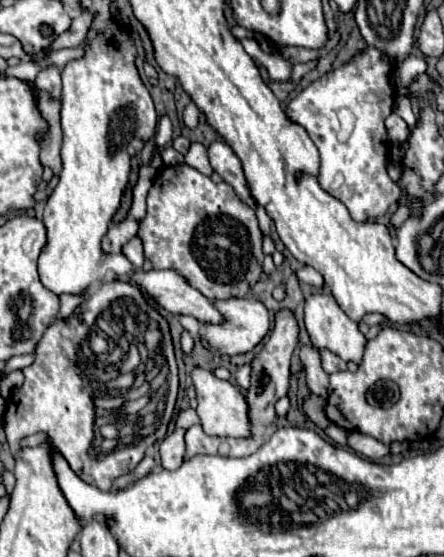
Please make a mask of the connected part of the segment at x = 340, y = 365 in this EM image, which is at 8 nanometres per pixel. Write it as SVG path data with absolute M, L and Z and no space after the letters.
M323 349L321 351L321 361L323 361L323 369L325 369L325 373L333 373L333 371L345 371L347 369L347 363L339 357L339 355L335 355L335 353L331 353L329 349Z

